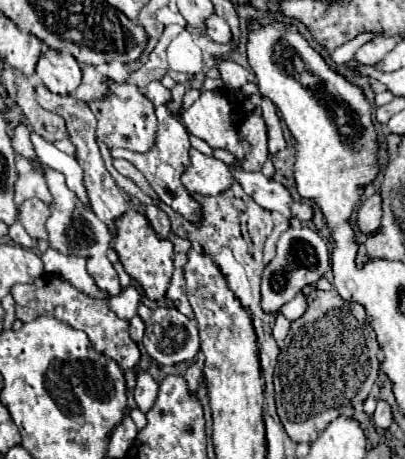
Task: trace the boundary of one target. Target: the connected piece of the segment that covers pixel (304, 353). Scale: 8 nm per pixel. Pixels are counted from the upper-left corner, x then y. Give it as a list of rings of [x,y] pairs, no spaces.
[[[313,285],[303,287],[301,293],[307,299],[307,311],[303,317],[291,323],[285,347],[281,349],[277,365],[281,393],[279,389],[275,389],[275,399],[277,413],[281,417],[287,435],[295,443],[299,441],[313,443],[325,431],[325,427],[343,413],[345,407],[349,405],[353,407],[353,403],[361,405],[367,399],[379,377],[379,345],[375,339],[375,331],[367,321],[365,309],[359,303],[349,303],[341,299],[335,289],[319,291]]]

